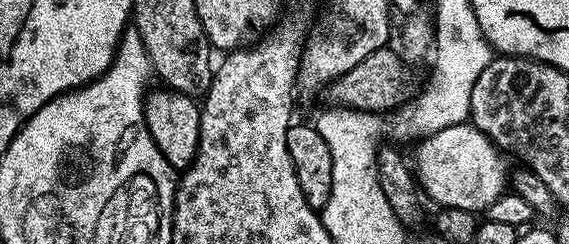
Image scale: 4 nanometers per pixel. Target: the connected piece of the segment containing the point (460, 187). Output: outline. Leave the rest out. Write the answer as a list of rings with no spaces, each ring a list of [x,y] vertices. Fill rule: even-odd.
[[[465,122],[458,126],[450,126],[446,130],[438,130],[438,134],[421,139],[419,144],[420,149],[416,152],[416,160],[414,159],[414,172],[423,195],[425,197],[428,195],[436,206],[480,214],[487,210],[499,196],[504,195],[510,180],[509,173],[507,171],[504,173],[505,157],[493,144],[491,138],[472,127],[471,123]]]

